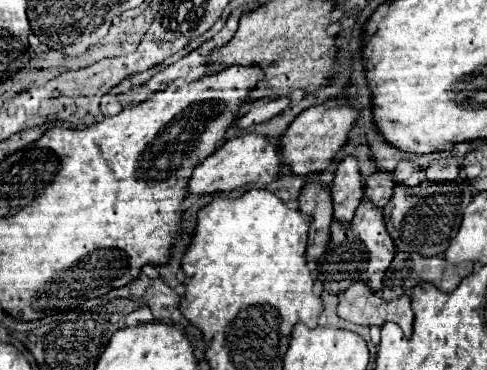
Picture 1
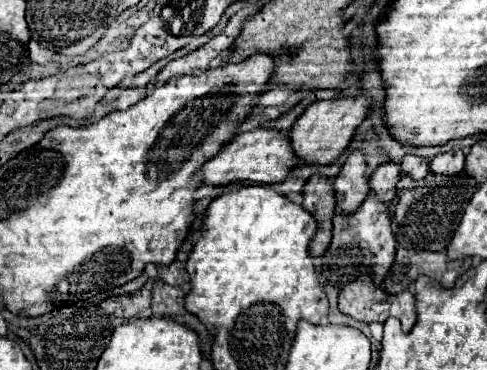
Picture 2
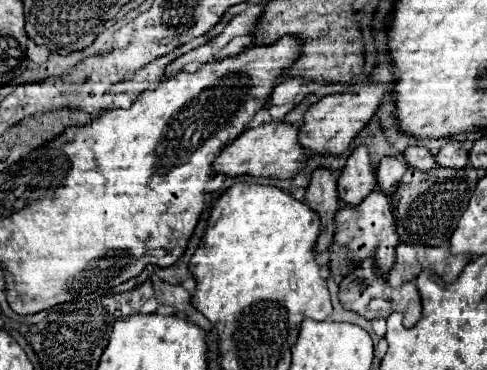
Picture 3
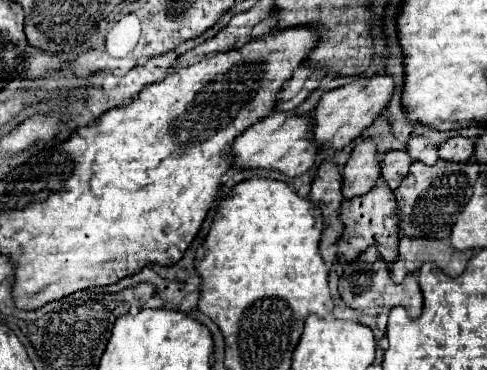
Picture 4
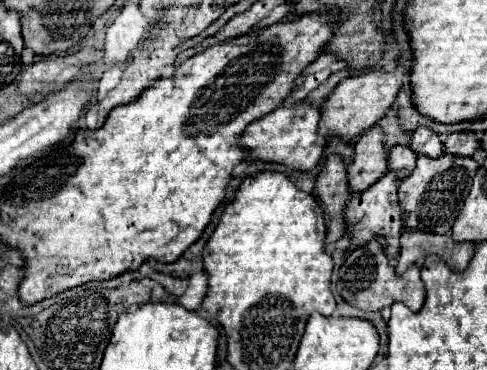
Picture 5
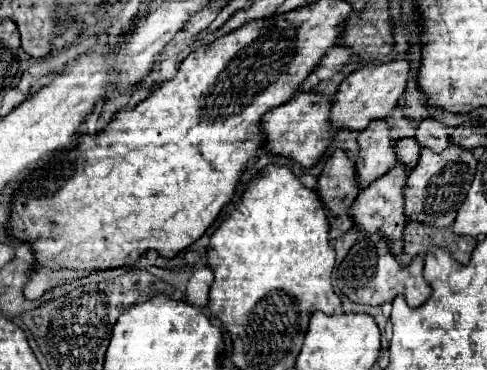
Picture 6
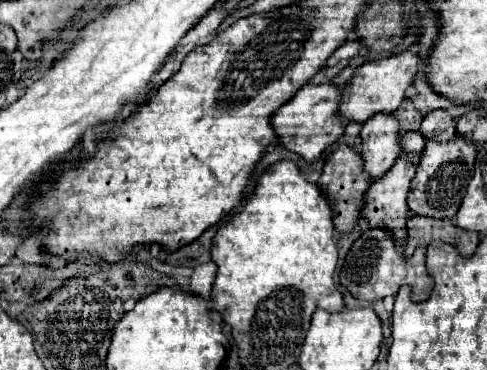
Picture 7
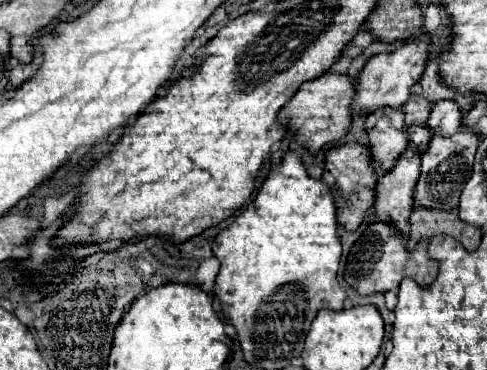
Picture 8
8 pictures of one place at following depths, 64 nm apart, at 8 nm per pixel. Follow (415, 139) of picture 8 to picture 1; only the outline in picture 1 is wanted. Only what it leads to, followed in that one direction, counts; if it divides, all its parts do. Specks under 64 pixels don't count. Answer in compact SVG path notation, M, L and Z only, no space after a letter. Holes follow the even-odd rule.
M374 172L364 182L364 196L372 200L372 204L376 204L378 208L384 208L388 204L392 190L394 190L392 174L386 174L386 172Z

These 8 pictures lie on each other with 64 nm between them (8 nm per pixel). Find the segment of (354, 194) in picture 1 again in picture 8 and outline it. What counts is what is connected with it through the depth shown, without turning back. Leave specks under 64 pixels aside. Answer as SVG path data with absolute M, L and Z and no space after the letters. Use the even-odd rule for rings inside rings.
M382 108L372 112L364 130L368 134L368 148L372 152L372 166L376 172L386 174L408 148L404 114L396 108Z

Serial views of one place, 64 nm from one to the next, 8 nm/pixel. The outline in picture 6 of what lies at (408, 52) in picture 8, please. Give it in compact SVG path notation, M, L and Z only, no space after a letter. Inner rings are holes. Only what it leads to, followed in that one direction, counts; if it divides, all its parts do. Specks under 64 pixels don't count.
M396 60L396 62L388 62L388 64L368 64L352 74L348 74L338 92L332 98L332 126L338 130L364 130L368 128L368 124L372 120L380 120L386 118L398 98L402 96L404 88L406 88L406 76L410 72L410 62L406 60Z

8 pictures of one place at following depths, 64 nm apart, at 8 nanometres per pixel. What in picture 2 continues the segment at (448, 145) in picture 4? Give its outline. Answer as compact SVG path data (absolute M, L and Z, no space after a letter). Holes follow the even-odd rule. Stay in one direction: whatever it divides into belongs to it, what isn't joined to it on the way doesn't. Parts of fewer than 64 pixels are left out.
M450 150L446 154L434 156L430 160L430 172L440 176L456 176L464 170L464 154L462 150Z

